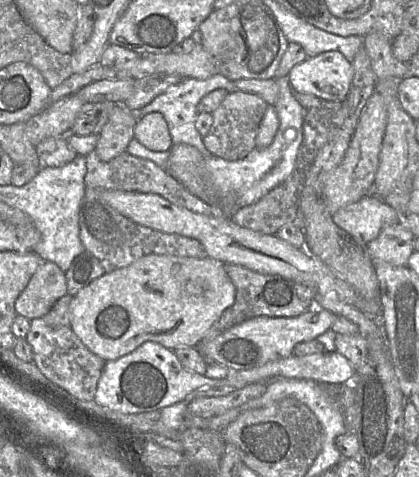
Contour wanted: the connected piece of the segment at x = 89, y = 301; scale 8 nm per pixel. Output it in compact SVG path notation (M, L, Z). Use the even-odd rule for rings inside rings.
M149 254L139 258L126 267L105 273L101 277L95 279L79 290L78 293L73 296L73 299L70 303L70 327L91 352L105 361L116 360L126 354L129 354L146 341L157 342L171 350L177 350L179 348L185 347L197 347L200 342L202 342L203 337L219 319L224 310L234 303L235 297L235 286L226 273L225 264L222 261L209 256L205 258L194 258Z

